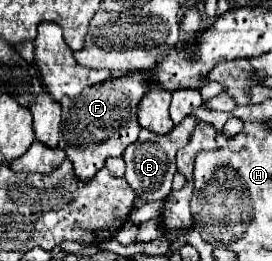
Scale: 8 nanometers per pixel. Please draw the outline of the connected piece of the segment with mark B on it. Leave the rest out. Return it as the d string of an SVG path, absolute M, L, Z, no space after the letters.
M188 115L178 123L168 135L154 135L150 131L140 131L140 137L136 143L126 147L126 181L132 187L132 191L144 201L162 201L172 191L172 177L176 173L176 151L186 145L190 139L190 133L194 131L198 119Z

